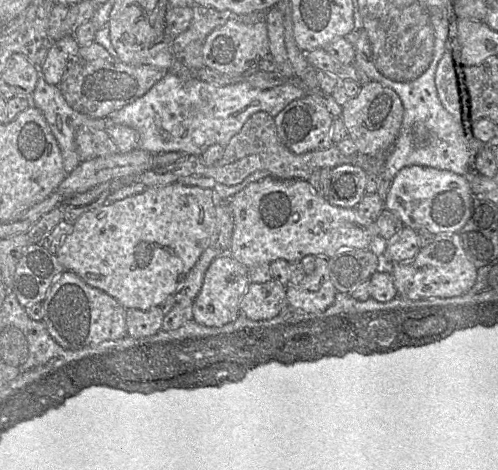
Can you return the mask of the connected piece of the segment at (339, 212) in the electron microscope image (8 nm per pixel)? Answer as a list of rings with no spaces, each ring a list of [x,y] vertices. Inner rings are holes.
[[[268,176],[259,181],[250,183],[240,192],[234,194],[230,199],[230,208],[233,214],[234,229],[229,253],[240,263],[251,269],[261,264],[270,264],[278,259],[286,260],[287,262],[294,263],[300,261],[306,255],[325,255],[332,258],[338,252],[344,249],[369,249],[372,241],[379,236],[379,229],[376,221],[369,219],[359,213],[357,207],[343,208],[330,204],[323,196],[321,196],[309,183],[304,179],[280,179],[274,176]]]

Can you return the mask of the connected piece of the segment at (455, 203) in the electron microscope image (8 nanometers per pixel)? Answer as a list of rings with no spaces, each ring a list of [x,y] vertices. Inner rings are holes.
[[[411,165],[402,168],[393,178],[385,200],[385,208],[395,213],[405,227],[415,231],[427,230],[434,235],[459,233],[473,214],[476,194],[471,175],[460,175],[449,170]]]

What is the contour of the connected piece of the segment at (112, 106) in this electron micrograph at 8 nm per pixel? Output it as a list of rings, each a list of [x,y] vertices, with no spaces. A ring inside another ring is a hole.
[[[94,41],[80,47],[58,86],[74,110],[94,119],[103,119],[143,96],[169,71],[171,69],[151,64],[125,64],[112,57],[102,45]]]

